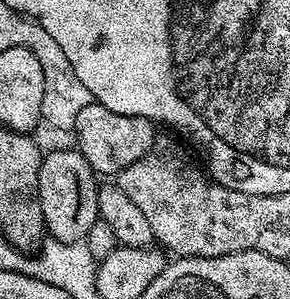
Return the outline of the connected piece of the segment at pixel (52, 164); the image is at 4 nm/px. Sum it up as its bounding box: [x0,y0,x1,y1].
[39,149,98,243]

